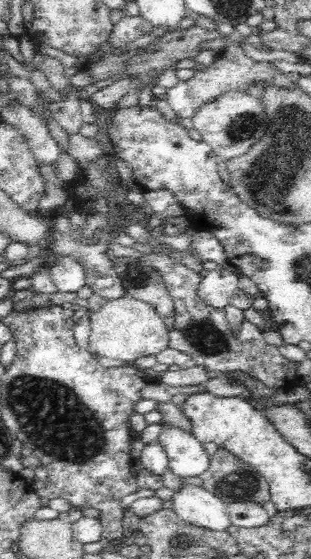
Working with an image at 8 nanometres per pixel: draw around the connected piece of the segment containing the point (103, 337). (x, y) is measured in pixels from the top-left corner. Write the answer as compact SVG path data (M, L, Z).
M131 296L104 303L104 307L91 316L90 331L83 339L94 353L108 359L122 359L124 363L158 355L170 348L170 331L163 317L151 304Z

